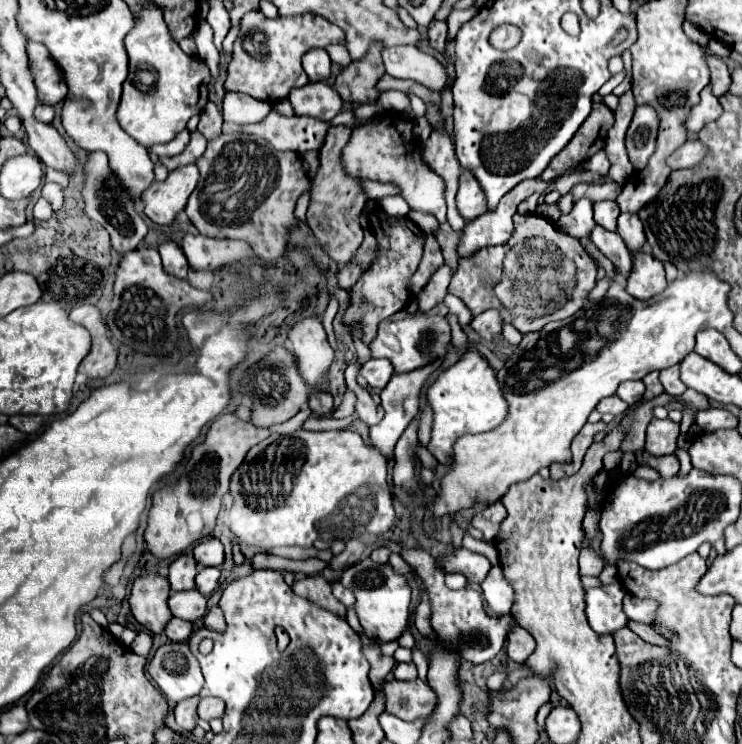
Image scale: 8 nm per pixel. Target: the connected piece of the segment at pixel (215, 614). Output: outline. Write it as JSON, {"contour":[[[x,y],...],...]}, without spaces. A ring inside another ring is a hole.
{"contour":[[[212,606],[208,614],[202,618],[202,622],[205,628],[217,632],[223,632],[226,627],[223,613],[218,606]]]}

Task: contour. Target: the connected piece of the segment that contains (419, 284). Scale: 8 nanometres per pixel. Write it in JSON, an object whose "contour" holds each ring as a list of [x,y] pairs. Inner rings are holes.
{"contour":[[[432,234],[426,236],[426,246],[424,246],[424,256],[422,256],[422,262],[418,266],[418,272],[412,274],[412,282],[408,282],[408,290],[410,294],[418,294],[426,282],[430,280],[430,276],[442,266],[442,252],[440,252],[440,246],[436,242],[436,238]]]}

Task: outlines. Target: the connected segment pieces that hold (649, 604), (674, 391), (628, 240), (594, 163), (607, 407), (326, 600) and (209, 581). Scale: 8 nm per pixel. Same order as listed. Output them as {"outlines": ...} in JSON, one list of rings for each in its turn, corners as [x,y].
{"outlines":[[[[632,594],[624,596],[624,614],[630,620],[650,624],[654,618],[654,610],[656,610],[656,602],[652,600],[640,600],[640,598],[634,598]]],[[[672,366],[672,368],[666,368],[660,372],[660,382],[664,386],[664,392],[670,394],[670,396],[680,396],[686,386],[684,382],[680,380],[680,374],[678,374],[678,366]]],[[[620,214],[620,218],[618,218],[618,234],[622,236],[626,248],[632,254],[638,252],[646,242],[642,222],[640,222],[640,218],[636,214]]],[[[600,150],[600,152],[596,152],[592,158],[588,158],[584,164],[580,164],[574,172],[580,172],[582,168],[584,170],[592,170],[592,172],[596,172],[596,174],[608,174],[608,166],[610,166],[610,162],[608,162],[608,156],[606,156],[606,152],[604,150]]],[[[608,396],[608,398],[604,398],[604,400],[596,406],[596,410],[598,410],[600,414],[610,412],[610,414],[614,414],[614,416],[622,416],[622,414],[626,414],[628,404],[626,404],[624,400],[620,400],[618,396]]],[[[306,576],[294,582],[292,590],[298,596],[304,596],[306,600],[314,602],[320,608],[326,608],[342,618],[346,618],[346,606],[340,604],[334,596],[332,596],[332,588],[328,584],[328,580],[324,580],[322,576]]],[[[202,568],[196,574],[196,588],[208,598],[218,586],[218,578],[220,578],[220,568]]]]}

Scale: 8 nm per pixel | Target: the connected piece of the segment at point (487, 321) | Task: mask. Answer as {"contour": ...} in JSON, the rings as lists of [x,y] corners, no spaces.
{"contour":[[[486,310],[482,312],[480,316],[476,316],[470,326],[480,334],[480,338],[492,342],[494,336],[500,336],[502,334],[502,320],[498,316],[496,310]]]}

